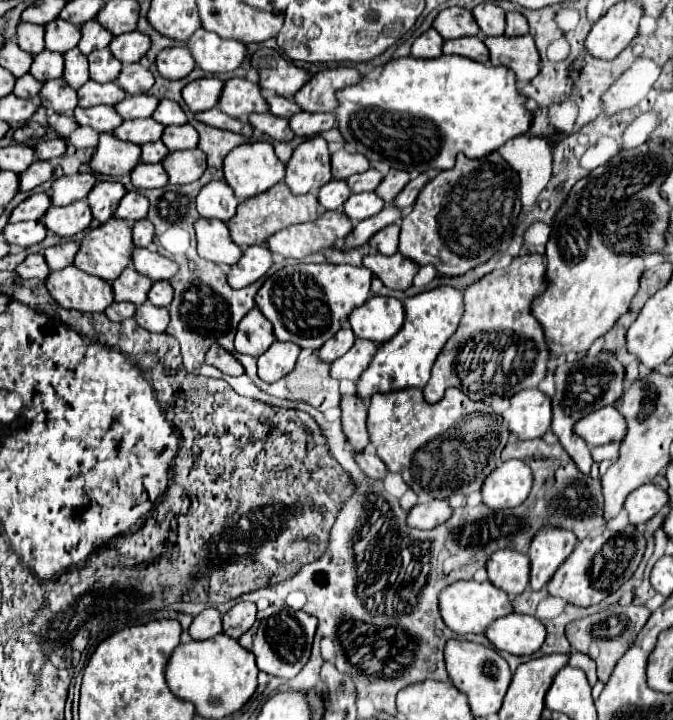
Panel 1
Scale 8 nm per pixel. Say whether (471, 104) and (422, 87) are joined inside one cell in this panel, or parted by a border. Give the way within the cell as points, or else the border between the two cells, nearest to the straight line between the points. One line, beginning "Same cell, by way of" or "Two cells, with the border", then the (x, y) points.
Same cell, by way of (445, 100)

